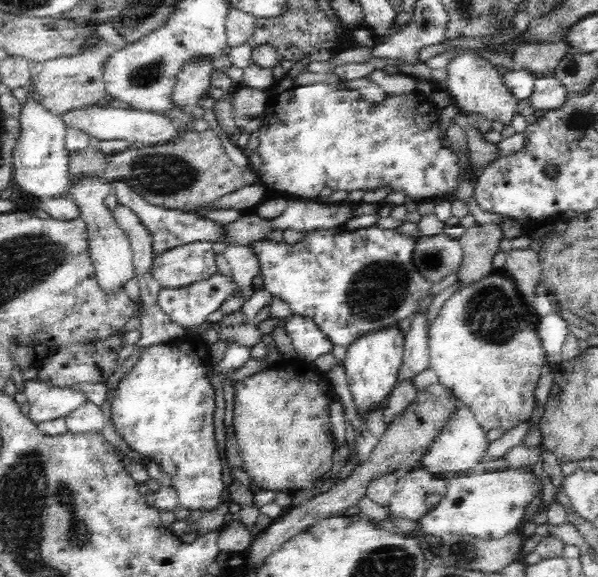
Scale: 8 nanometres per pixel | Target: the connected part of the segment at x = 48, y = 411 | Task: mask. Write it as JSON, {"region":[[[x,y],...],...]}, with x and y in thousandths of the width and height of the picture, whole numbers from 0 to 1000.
{"region":[[[65,657],[45,659],[37,678],[48,698],[47,723],[59,737],[110,723],[119,712],[147,697],[129,676],[85,669]]]}

